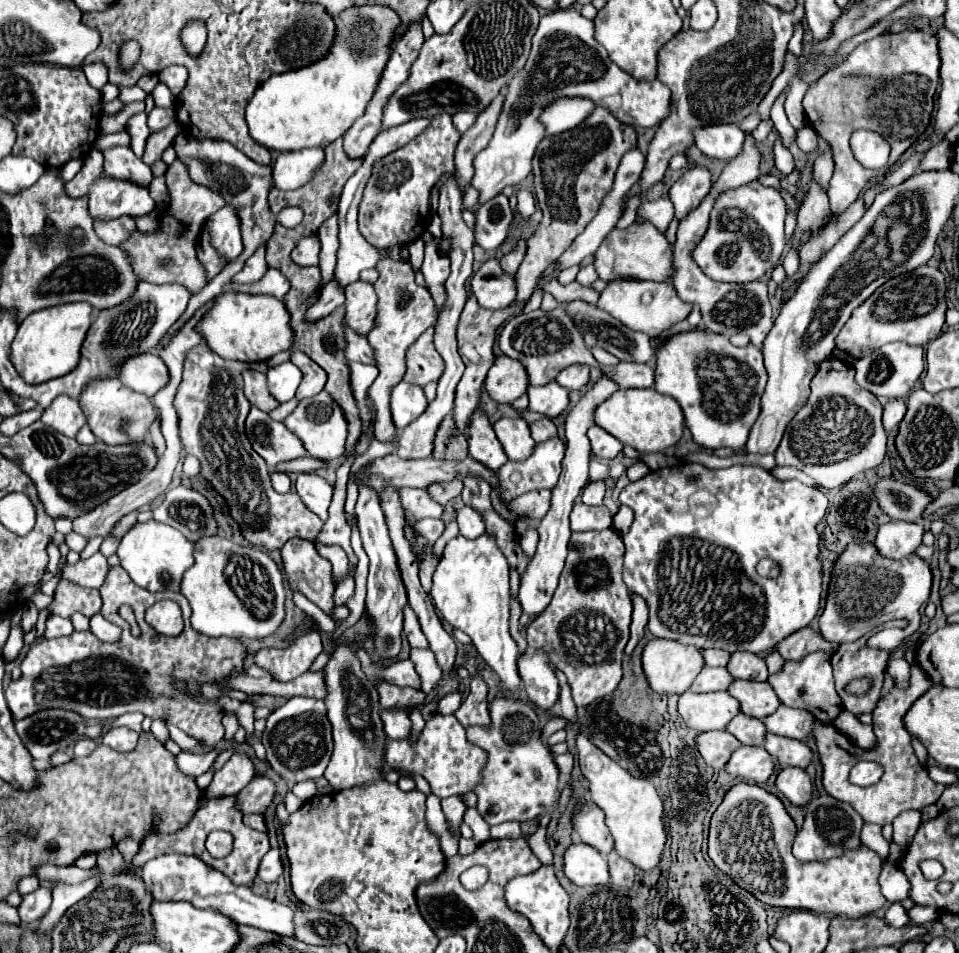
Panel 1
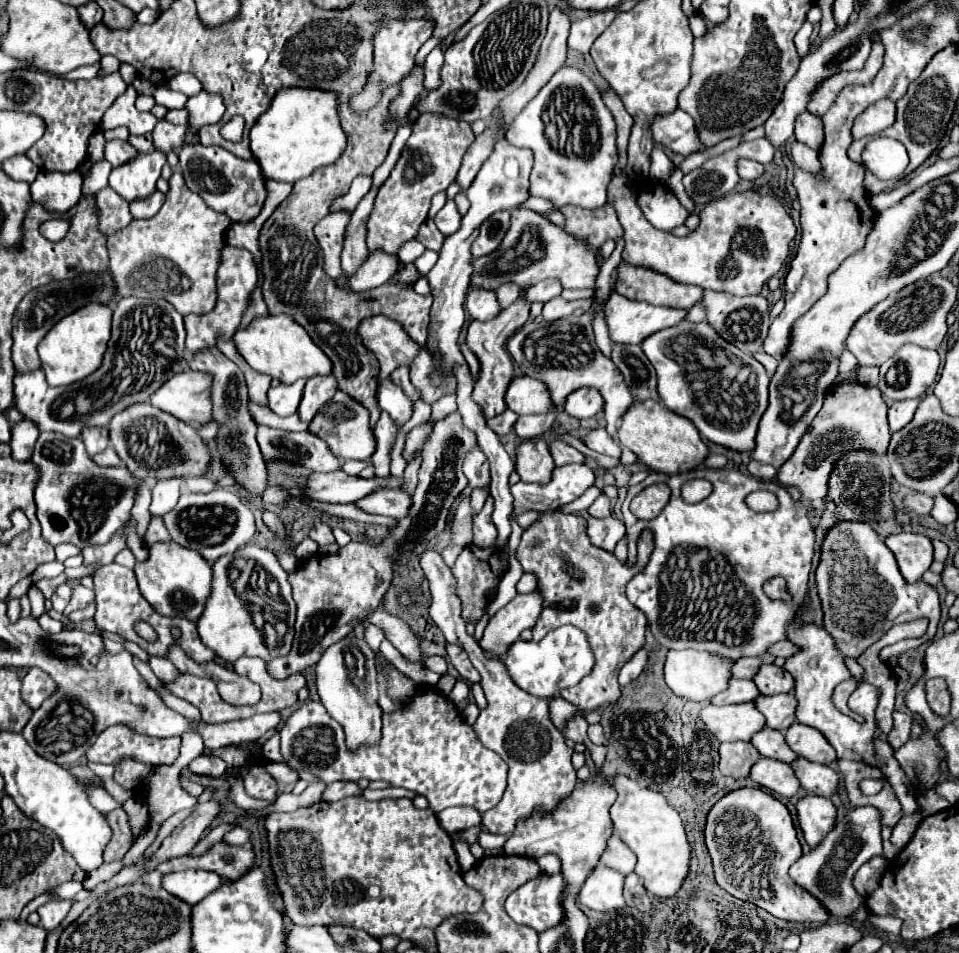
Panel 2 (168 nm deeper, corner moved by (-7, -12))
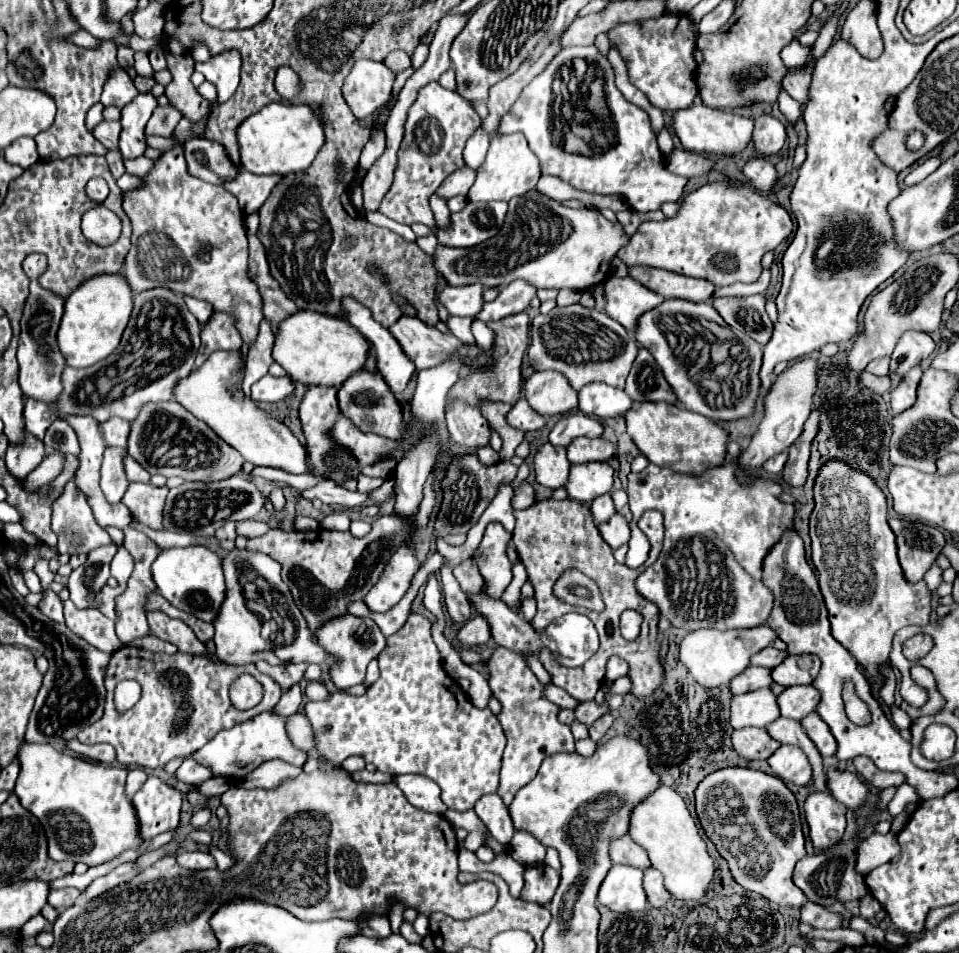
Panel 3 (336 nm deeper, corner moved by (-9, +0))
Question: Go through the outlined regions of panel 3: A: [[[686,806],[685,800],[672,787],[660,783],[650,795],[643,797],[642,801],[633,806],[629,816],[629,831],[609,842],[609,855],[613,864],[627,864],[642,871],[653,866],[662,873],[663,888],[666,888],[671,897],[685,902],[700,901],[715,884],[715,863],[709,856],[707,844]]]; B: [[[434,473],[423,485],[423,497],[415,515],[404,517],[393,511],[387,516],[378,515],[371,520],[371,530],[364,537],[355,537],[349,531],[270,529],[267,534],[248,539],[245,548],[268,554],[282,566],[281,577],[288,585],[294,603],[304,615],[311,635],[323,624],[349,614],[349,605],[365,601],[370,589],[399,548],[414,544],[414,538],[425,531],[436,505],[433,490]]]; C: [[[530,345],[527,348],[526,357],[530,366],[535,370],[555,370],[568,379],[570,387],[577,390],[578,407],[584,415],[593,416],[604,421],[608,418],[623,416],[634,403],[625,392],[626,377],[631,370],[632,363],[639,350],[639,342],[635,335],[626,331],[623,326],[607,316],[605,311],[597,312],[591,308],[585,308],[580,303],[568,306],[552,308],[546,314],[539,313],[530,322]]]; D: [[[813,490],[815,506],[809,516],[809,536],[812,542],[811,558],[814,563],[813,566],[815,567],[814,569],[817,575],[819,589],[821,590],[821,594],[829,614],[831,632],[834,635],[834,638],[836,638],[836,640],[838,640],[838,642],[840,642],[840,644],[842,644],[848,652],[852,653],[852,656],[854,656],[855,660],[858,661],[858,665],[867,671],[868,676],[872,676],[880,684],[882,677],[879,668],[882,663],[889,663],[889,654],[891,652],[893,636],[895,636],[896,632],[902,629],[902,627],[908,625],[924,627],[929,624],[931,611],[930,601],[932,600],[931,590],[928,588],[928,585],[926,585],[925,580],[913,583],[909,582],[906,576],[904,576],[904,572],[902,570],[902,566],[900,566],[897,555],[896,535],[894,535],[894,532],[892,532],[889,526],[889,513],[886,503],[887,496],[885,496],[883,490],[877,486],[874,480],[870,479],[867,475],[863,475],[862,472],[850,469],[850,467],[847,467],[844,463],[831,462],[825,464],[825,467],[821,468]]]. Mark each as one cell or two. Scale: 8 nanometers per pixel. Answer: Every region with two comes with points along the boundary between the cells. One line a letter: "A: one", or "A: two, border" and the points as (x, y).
A: two, border (627, 832), (646, 852), (651, 865)
B: one
C: two, border (624, 389), (602, 381), (589, 381), (577, 391)
D: one

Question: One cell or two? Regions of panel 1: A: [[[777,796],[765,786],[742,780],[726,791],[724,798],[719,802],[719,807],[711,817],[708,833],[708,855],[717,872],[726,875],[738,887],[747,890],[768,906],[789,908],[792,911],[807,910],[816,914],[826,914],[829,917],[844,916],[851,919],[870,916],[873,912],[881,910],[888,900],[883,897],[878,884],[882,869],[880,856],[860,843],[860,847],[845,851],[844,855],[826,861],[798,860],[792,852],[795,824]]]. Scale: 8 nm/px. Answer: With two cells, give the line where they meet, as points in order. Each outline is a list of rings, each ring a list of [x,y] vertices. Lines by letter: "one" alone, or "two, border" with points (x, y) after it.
A: one

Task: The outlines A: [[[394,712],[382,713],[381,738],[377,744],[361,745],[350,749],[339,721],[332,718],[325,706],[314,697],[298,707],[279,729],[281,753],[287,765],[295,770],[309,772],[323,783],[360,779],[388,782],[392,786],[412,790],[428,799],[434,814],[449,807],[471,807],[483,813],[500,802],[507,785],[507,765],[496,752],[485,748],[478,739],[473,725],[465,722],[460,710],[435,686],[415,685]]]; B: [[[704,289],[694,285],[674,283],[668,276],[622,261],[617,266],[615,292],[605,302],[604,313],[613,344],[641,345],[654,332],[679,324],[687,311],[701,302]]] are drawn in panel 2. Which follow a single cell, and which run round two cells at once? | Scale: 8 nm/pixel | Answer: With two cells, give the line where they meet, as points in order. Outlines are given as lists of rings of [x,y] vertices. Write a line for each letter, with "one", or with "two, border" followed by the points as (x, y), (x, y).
A: one
B: two, border (615, 291), (630, 299), (638, 299), (654, 305), (678, 307), (686, 311)

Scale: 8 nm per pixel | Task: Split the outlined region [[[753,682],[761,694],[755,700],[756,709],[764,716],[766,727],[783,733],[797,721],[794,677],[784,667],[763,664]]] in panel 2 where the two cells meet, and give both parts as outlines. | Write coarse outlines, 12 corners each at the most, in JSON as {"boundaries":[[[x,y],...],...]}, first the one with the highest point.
{"boundaries":[[[763,664],[753,682],[761,695],[793,693],[786,669]],[[793,693],[760,695],[766,727],[784,732],[796,722]]]}

